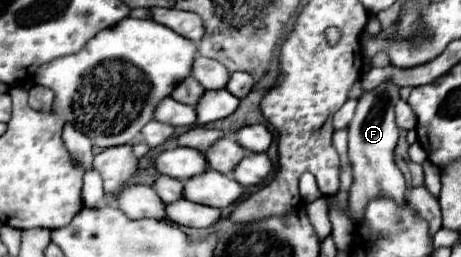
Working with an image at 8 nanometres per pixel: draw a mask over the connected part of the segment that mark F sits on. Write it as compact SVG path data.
M384 82L374 90L362 94L356 114L348 126L350 132L350 162L354 170L354 184L350 188L350 212L354 222L362 222L362 210L366 202L378 194L386 194L396 202L404 202L406 182L398 166L394 164L394 148L398 142L398 126L394 120L394 104L400 100L400 86Z

